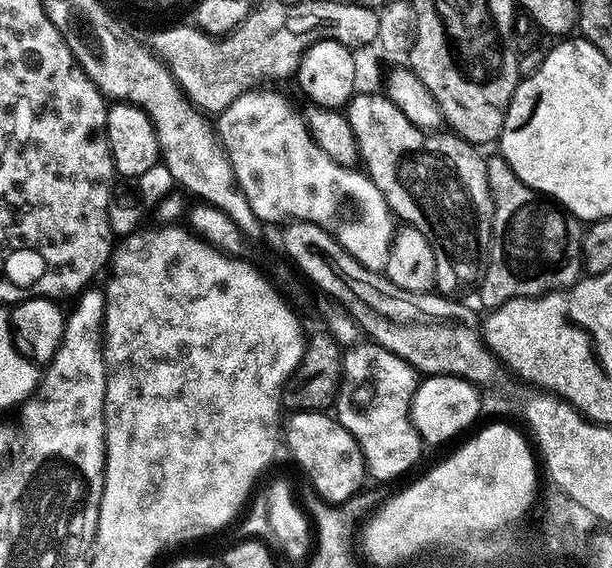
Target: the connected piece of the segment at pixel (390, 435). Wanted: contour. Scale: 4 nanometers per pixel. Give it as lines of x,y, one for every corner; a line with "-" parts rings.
374,344
352,345
341,354
341,381
333,414
357,440
367,473
379,482
391,482
411,470
425,451
425,443
411,423
411,401
421,378
401,356

